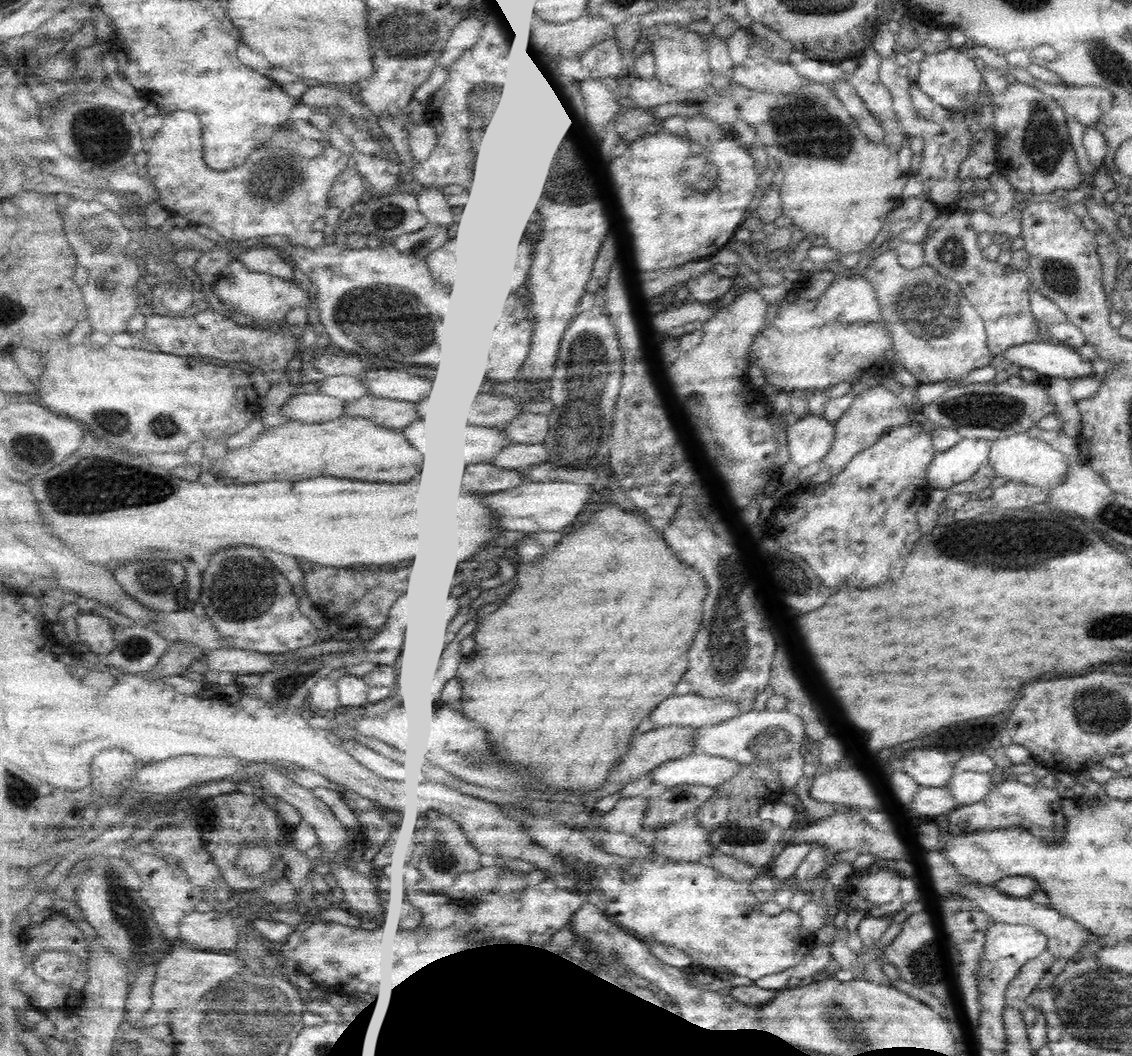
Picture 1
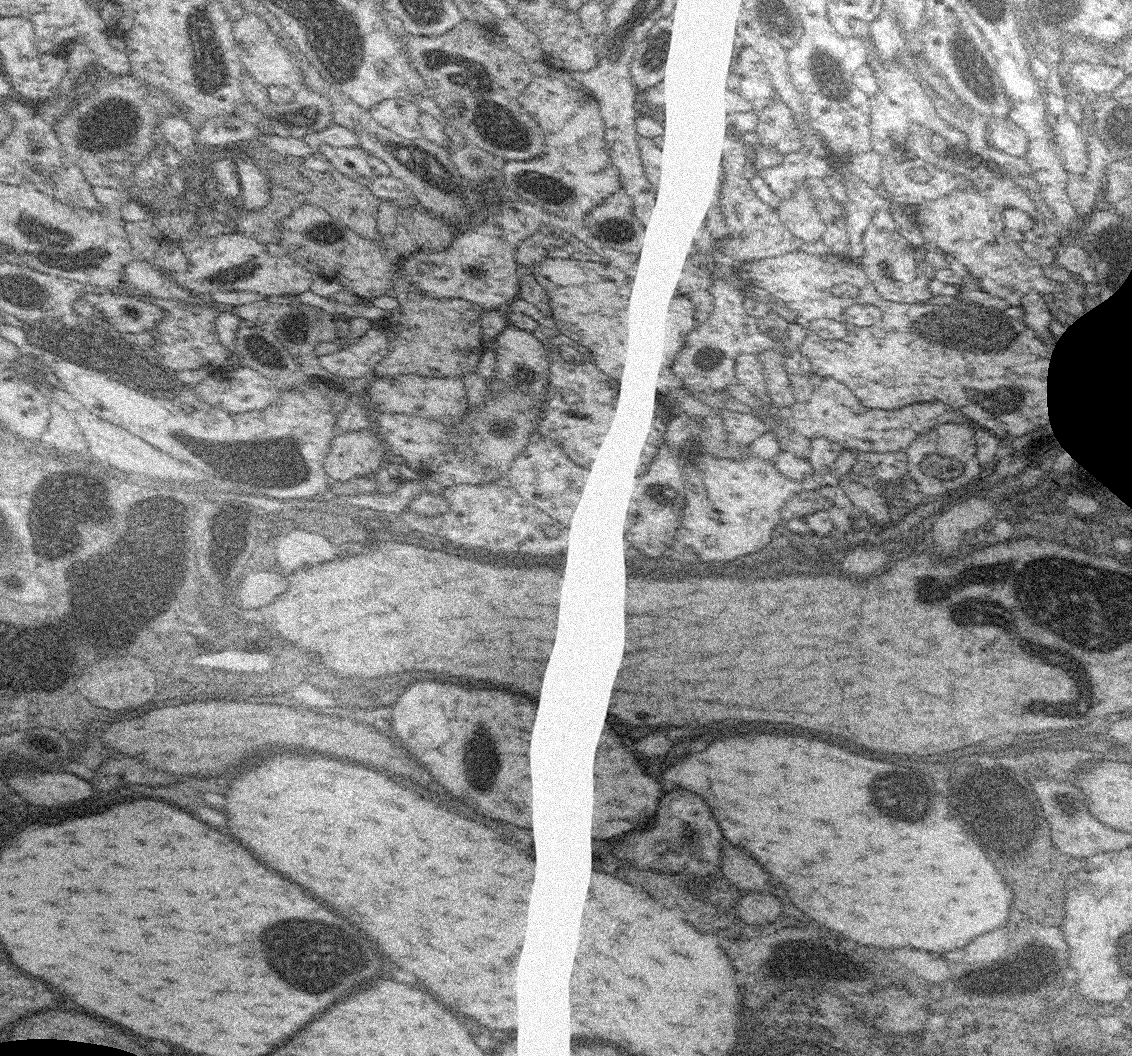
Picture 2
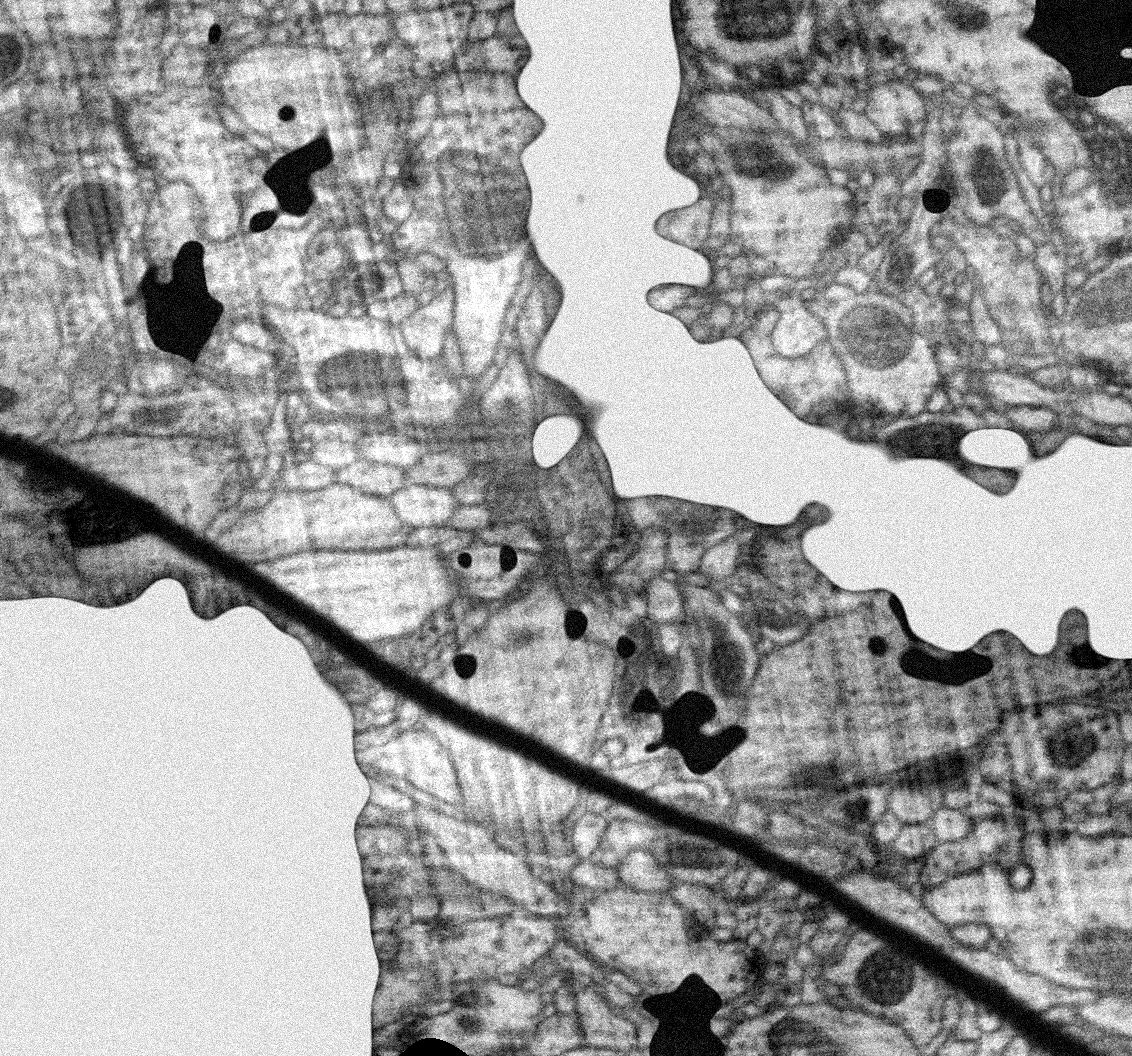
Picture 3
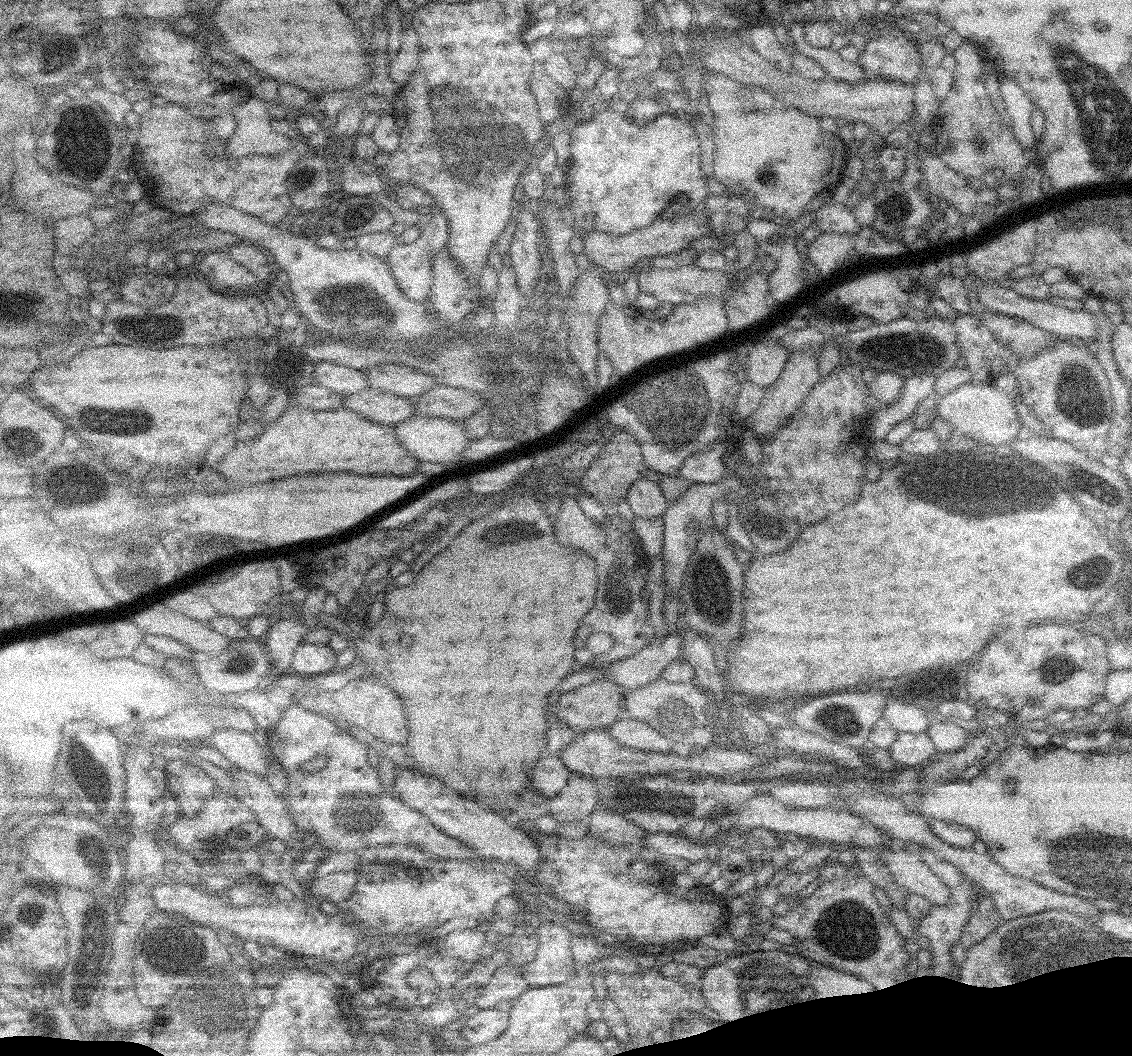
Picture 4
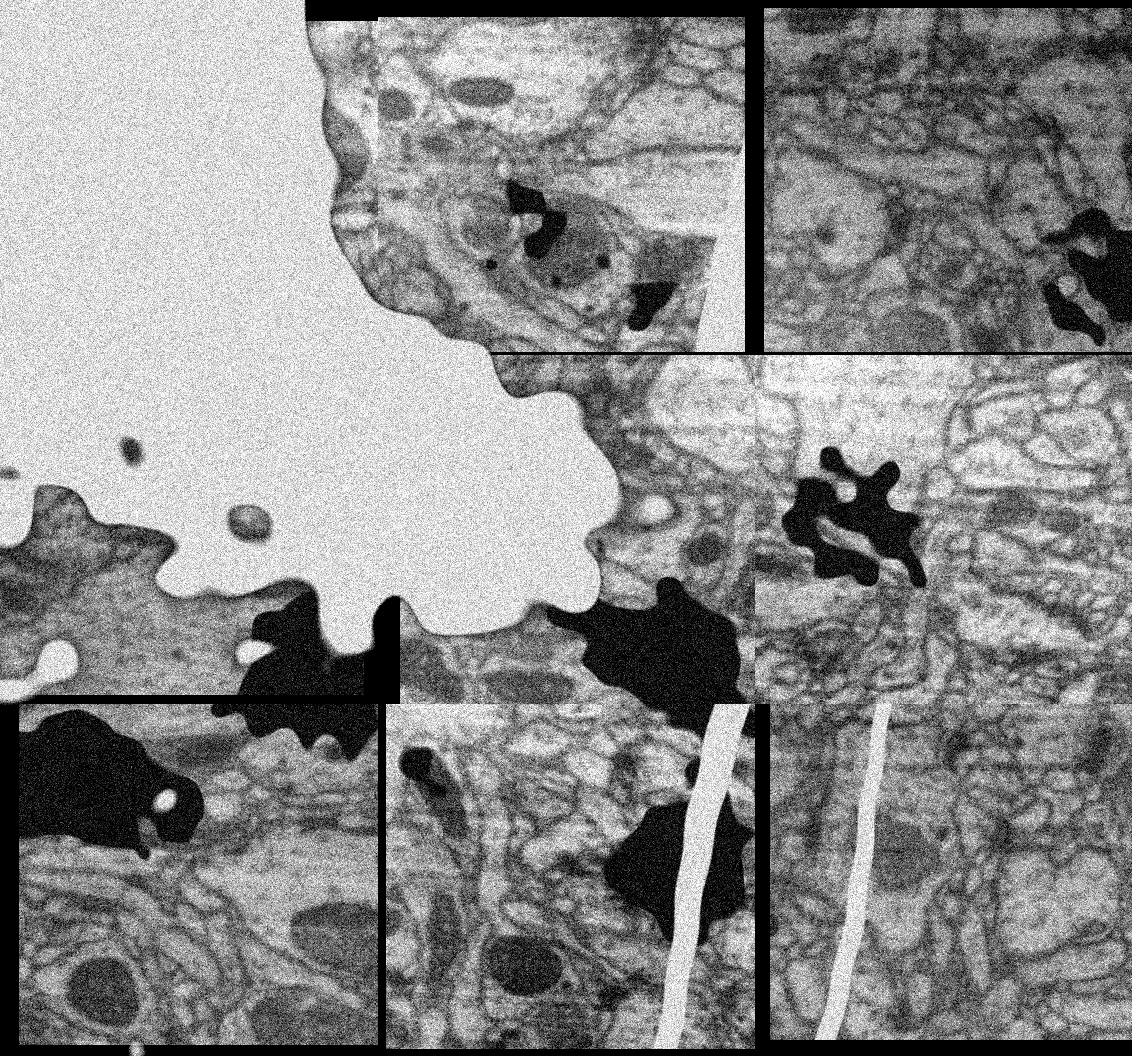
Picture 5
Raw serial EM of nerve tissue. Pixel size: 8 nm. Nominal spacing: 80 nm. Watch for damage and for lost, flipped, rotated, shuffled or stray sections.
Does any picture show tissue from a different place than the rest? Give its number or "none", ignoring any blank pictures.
2

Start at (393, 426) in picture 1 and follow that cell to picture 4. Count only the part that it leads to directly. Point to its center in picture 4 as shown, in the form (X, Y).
(387, 409)

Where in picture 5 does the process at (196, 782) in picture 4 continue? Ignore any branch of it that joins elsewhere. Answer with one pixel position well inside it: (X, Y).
(544, 807)

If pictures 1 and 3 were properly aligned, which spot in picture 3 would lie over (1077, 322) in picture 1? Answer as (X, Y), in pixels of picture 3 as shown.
(1024, 349)

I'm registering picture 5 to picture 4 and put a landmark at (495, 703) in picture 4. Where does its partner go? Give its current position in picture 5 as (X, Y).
(895, 412)

